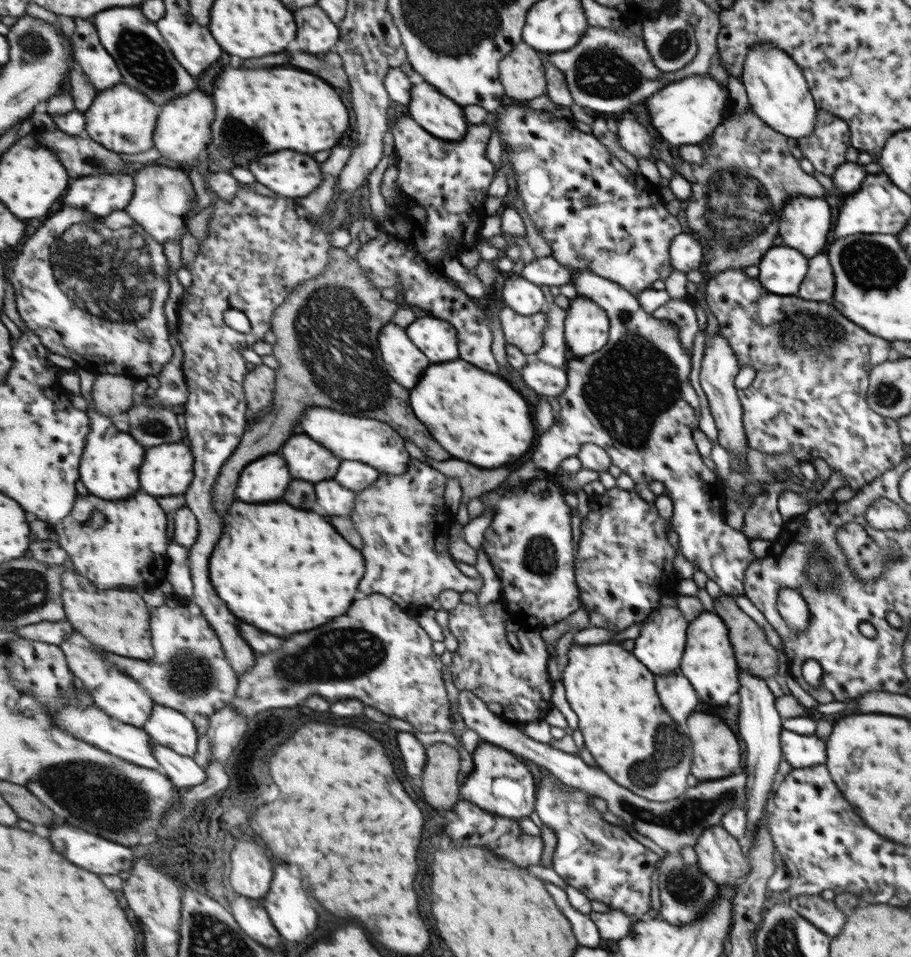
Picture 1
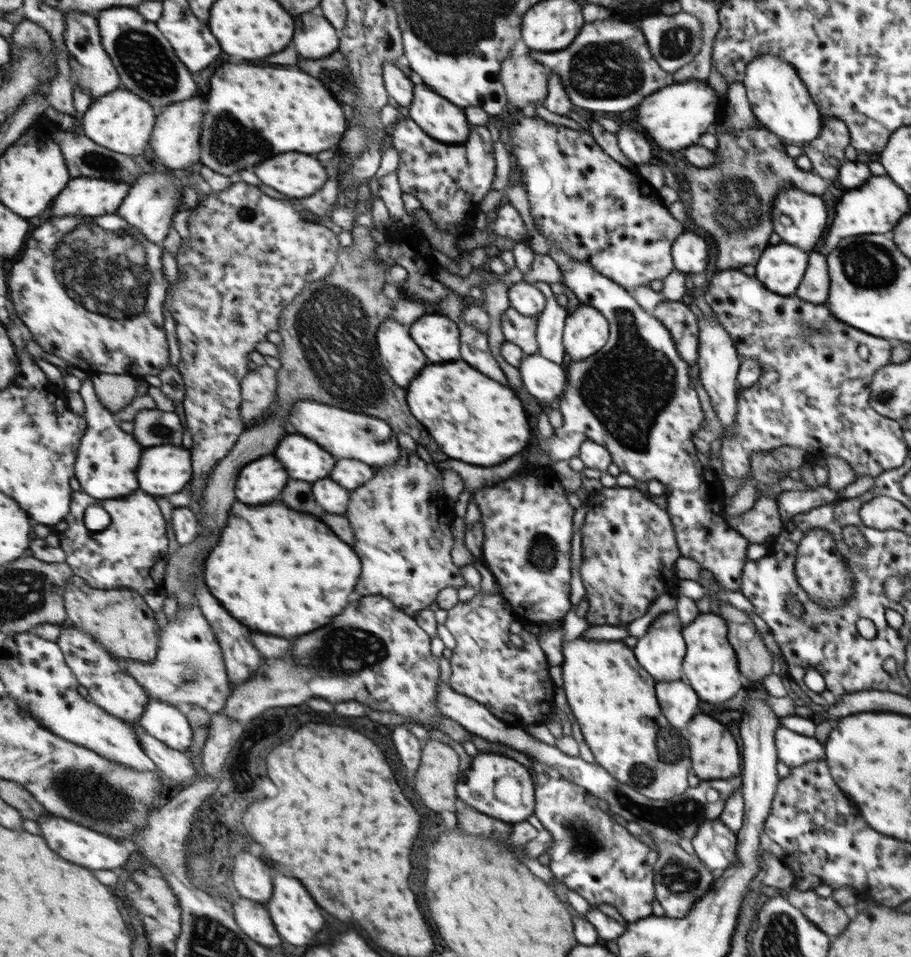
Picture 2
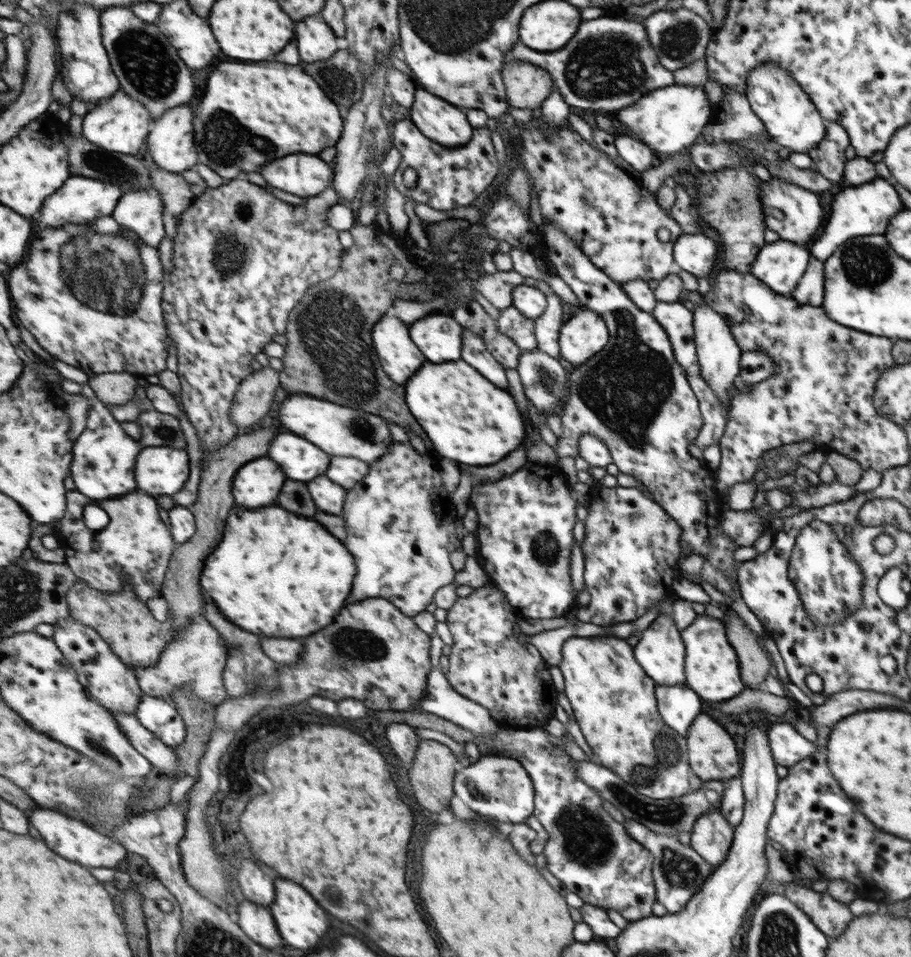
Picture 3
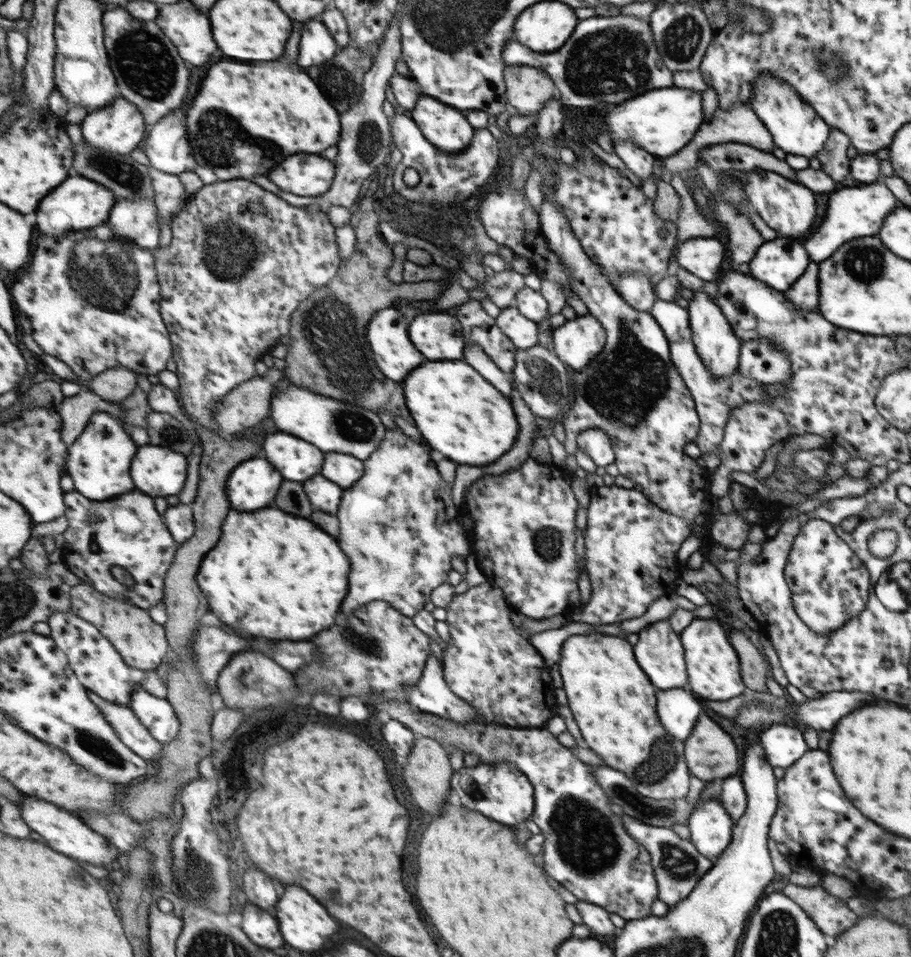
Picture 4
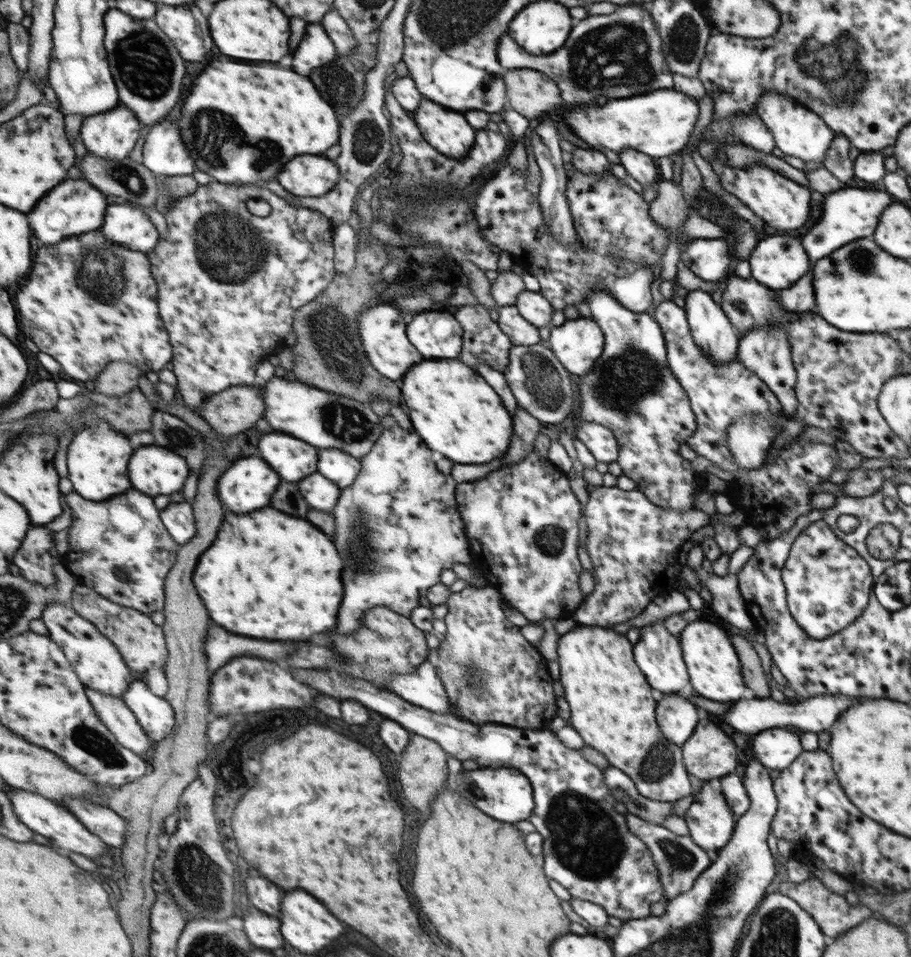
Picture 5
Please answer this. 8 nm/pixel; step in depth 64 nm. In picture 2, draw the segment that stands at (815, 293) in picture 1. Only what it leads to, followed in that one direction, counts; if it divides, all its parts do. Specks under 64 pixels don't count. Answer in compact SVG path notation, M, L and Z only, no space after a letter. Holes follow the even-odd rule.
M809 252L809 272L805 272L805 284L801 284L801 292L795 292L795 298L809 304L823 304L829 290L829 276L825 268L825 258L817 252Z

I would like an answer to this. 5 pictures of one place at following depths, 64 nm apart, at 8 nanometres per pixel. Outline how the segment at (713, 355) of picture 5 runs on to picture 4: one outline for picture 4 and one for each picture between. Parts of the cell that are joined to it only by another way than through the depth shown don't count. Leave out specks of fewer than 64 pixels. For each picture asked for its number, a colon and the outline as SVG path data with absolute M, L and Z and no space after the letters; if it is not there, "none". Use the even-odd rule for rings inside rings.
4: M697 290L693 294L693 300L689 300L689 322L691 322L691 340L693 340L693 348L699 354L699 358L703 360L705 368L715 376L715 378L723 378L723 376L731 376L735 374L735 370L739 368L739 356L741 356L741 338L737 338L733 326L729 324L729 320L725 318L725 314L721 314L721 310L713 304L713 300Z

